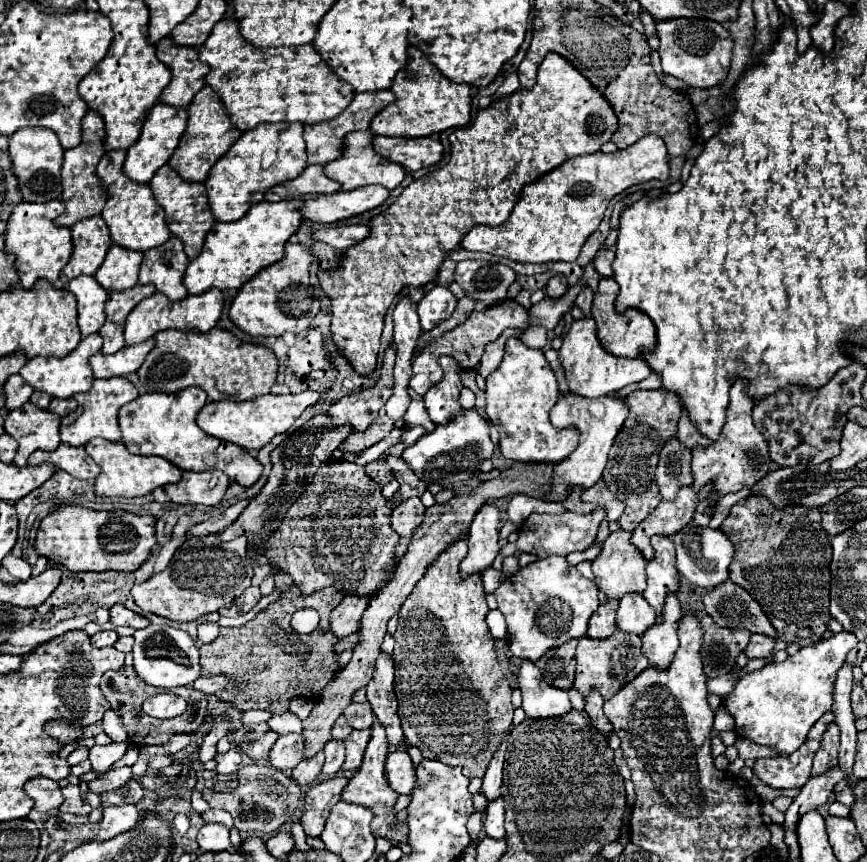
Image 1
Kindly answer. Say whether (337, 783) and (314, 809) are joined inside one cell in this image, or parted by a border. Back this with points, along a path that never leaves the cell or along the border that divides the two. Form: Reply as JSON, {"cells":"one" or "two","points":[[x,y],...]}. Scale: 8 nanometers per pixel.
{"cells":"one","points":[[327,795]]}

